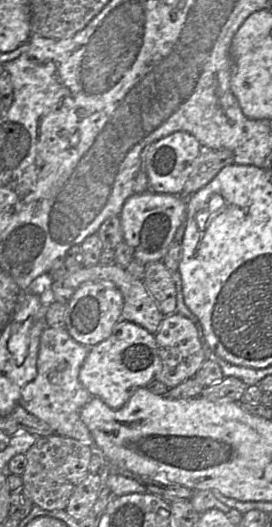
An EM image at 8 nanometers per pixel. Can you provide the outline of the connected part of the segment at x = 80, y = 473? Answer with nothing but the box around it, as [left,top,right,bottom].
[22,434,94,511]

